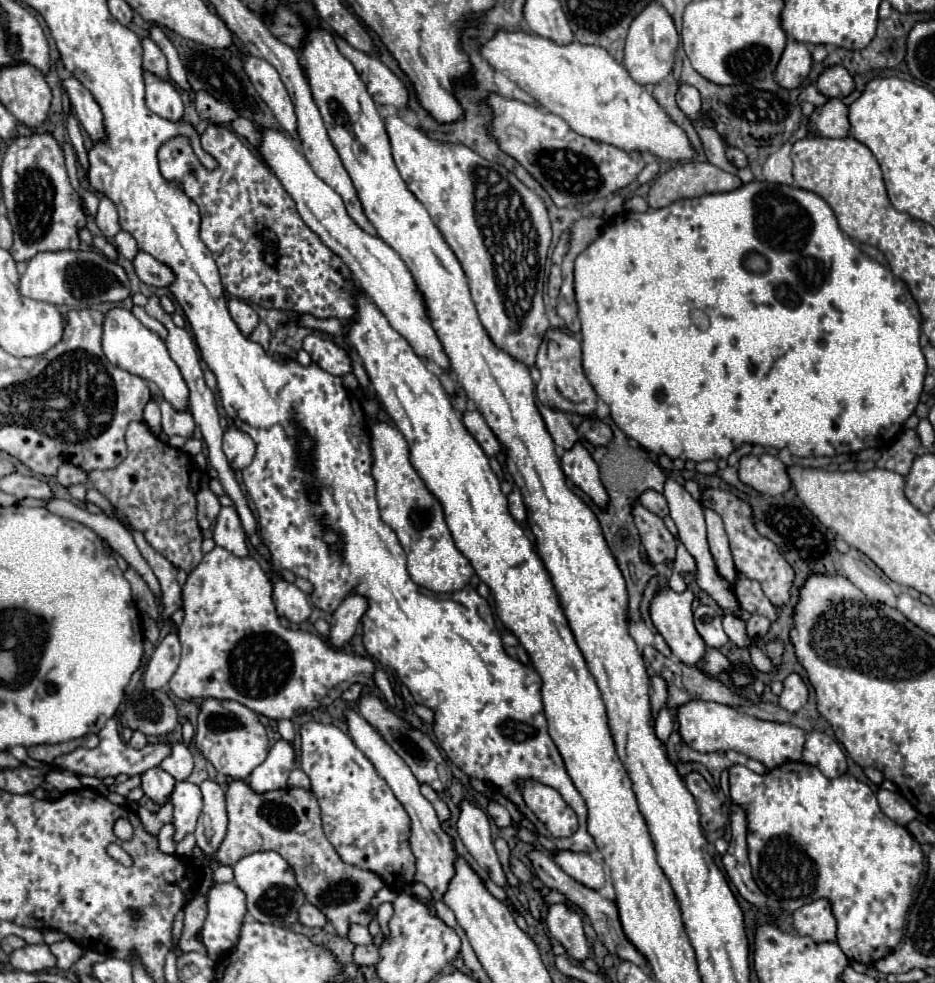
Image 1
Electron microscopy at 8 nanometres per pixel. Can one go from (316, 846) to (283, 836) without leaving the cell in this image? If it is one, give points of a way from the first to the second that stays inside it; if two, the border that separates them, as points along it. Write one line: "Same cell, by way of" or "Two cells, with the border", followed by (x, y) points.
Same cell, by way of (299, 838)

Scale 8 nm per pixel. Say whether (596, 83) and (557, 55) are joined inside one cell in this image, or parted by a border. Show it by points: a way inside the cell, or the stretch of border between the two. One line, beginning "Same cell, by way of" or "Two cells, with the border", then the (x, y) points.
Same cell, by way of (571, 55)

